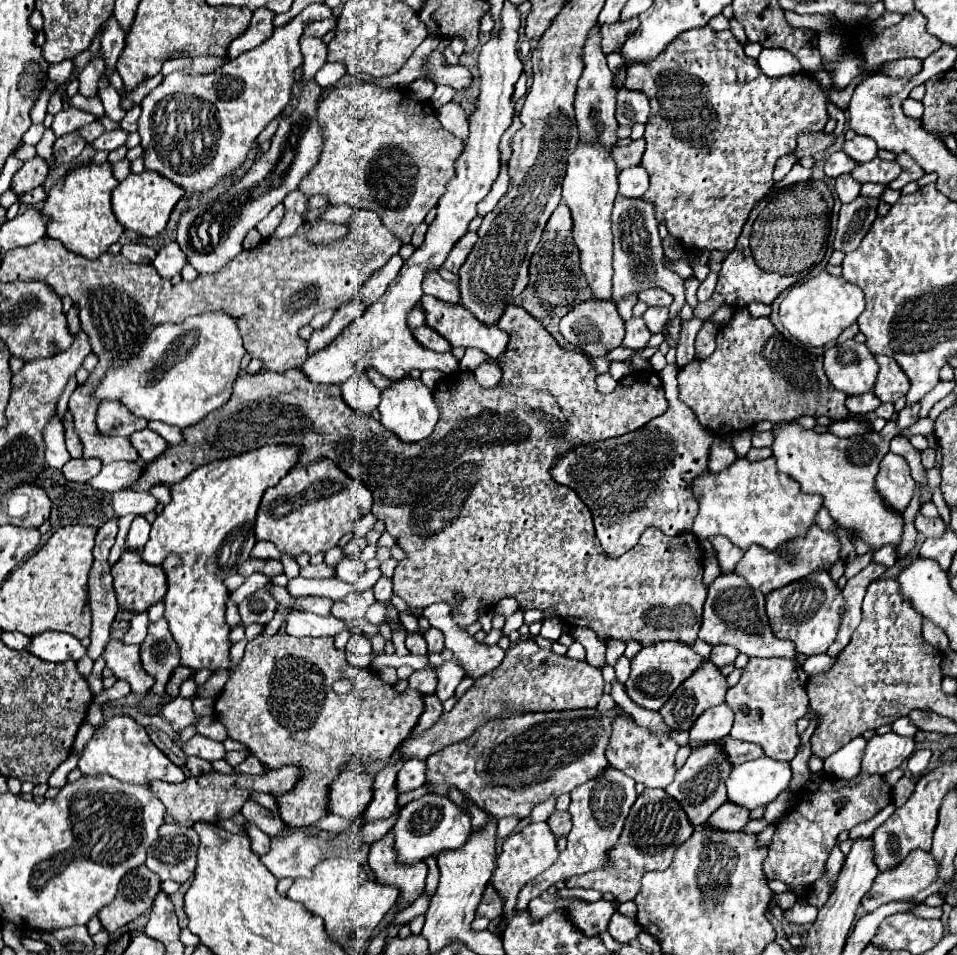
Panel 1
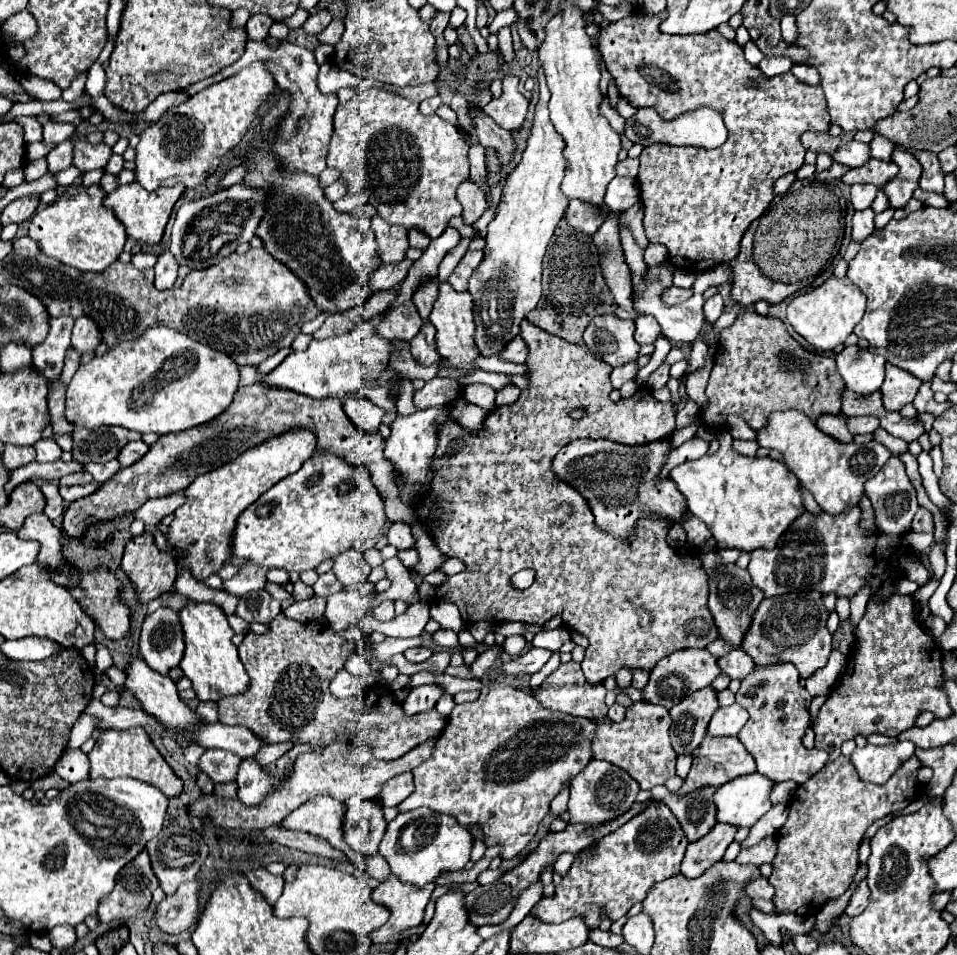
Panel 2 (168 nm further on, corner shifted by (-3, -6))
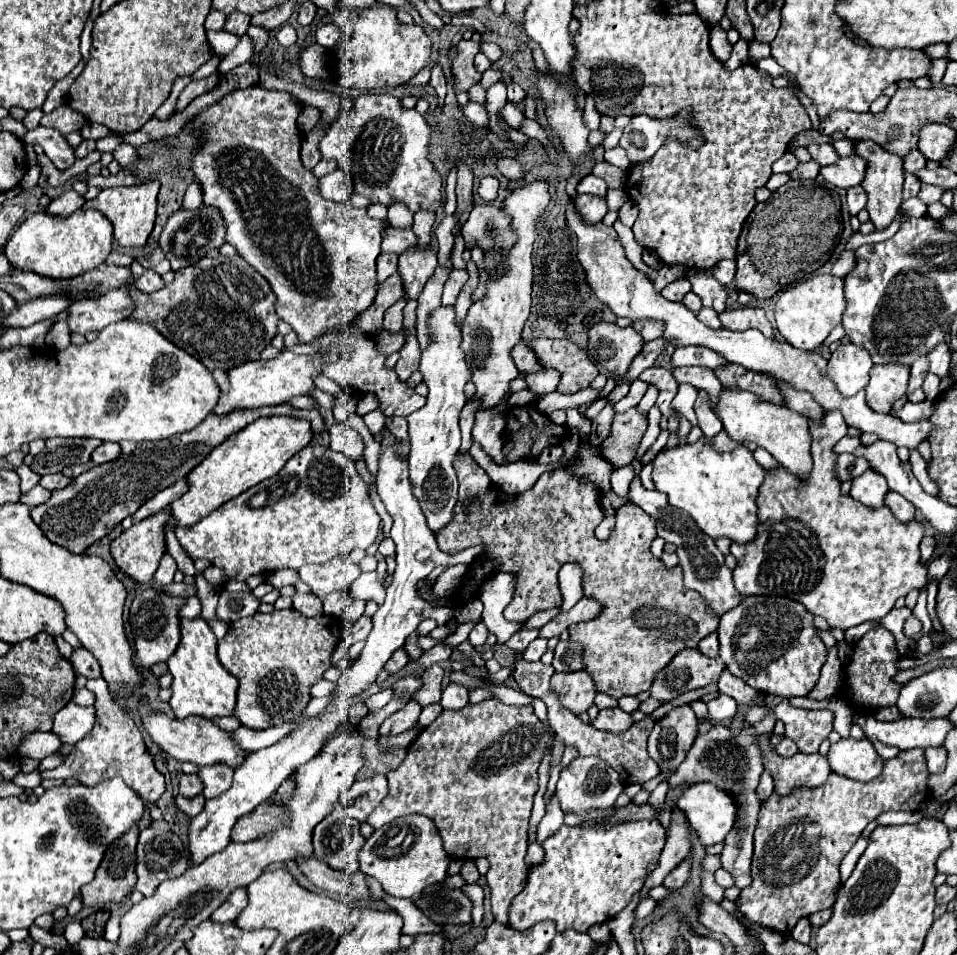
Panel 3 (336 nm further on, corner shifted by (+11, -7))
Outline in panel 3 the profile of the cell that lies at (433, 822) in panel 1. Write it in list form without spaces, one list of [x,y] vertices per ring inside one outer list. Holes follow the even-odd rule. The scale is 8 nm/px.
[[[426,815],[398,817],[392,823],[376,829],[370,839],[366,839],[360,851],[360,871],[374,877],[382,889],[394,897],[418,897],[422,889],[438,883],[446,877],[450,855],[444,851],[440,833],[436,825]]]

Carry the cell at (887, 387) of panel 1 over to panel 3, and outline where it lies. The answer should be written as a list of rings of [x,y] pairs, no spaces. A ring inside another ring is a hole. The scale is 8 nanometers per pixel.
[[[874,365],[866,387],[866,401],[876,413],[888,413],[896,399],[906,395],[910,367],[904,365]]]

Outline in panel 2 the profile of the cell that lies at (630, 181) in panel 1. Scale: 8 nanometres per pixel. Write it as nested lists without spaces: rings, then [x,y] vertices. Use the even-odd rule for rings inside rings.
[[[616,176],[610,182],[610,186],[606,188],[604,204],[612,212],[624,212],[626,208],[634,206],[636,202],[640,202],[640,198],[638,198],[638,182],[634,178]]]

